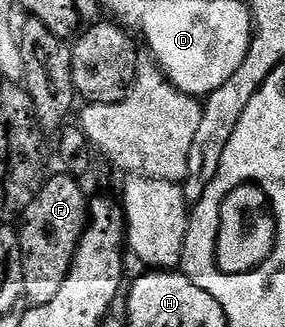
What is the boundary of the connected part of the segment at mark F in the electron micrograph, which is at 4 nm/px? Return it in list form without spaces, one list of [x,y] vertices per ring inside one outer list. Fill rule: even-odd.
[[[60,171],[60,174],[49,176],[44,182],[42,191],[30,207],[22,215],[24,222],[19,222],[18,230],[21,251],[24,255],[22,266],[25,272],[25,293],[32,305],[45,305],[62,291],[62,283],[66,283],[68,273],[72,269],[72,261],[81,241],[84,230],[90,220],[90,197],[84,194],[81,182],[75,176]]]

